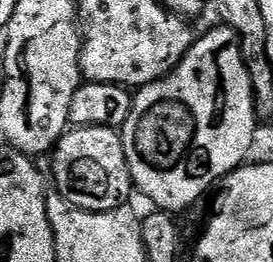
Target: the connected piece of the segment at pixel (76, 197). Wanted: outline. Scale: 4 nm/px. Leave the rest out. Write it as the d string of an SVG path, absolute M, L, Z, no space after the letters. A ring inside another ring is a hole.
M70 127L57 141L51 159L56 191L76 208L88 212L110 212L113 208L122 207L128 201L125 199L129 192L134 191L118 129Z

